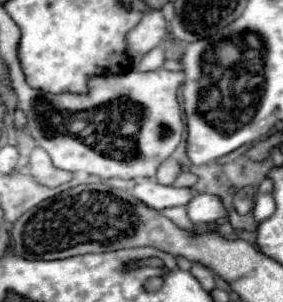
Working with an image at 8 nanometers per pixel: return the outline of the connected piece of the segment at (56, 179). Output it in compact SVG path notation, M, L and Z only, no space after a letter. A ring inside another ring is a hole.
M37 147L37 149L31 153L29 175L31 175L37 183L41 183L41 185L45 185L45 187L63 185L63 183L67 183L67 181L73 177L73 173L69 173L69 171L55 169L55 167L51 165L49 155L47 155L41 147Z

